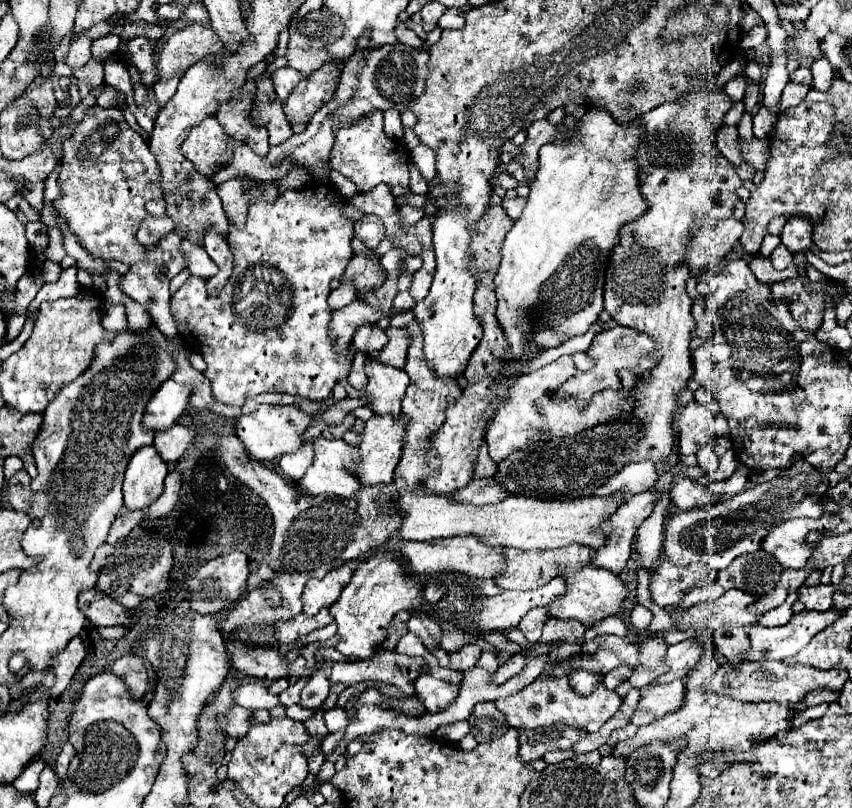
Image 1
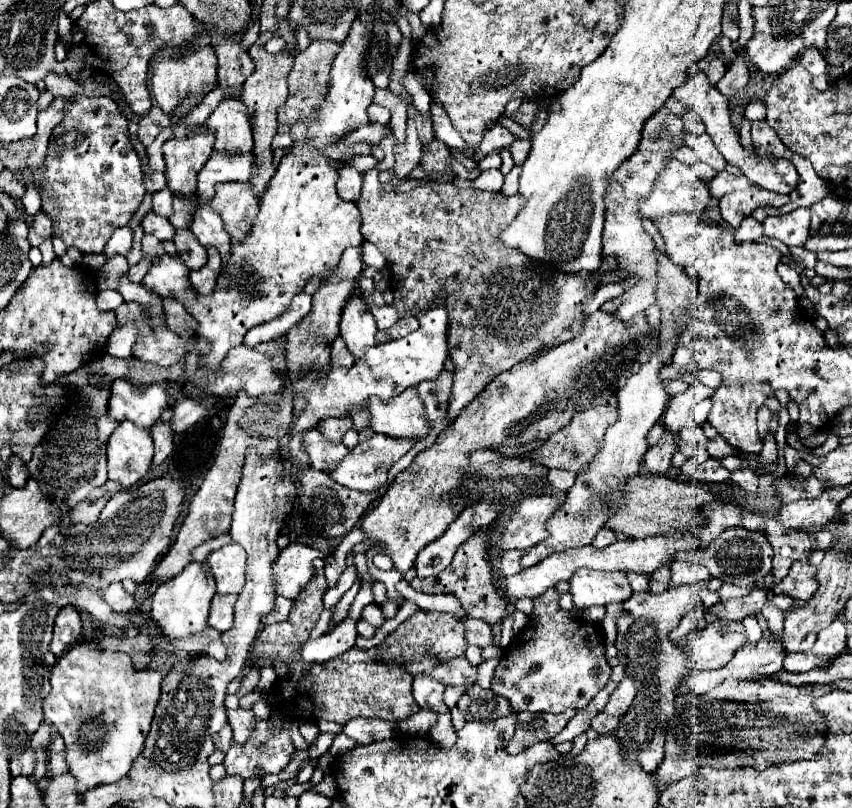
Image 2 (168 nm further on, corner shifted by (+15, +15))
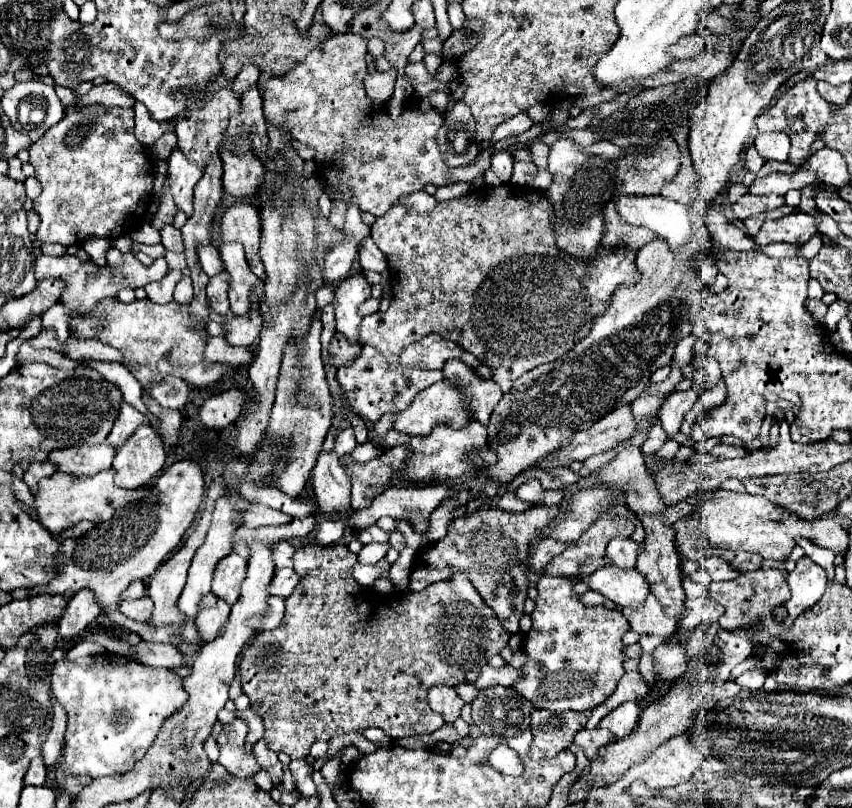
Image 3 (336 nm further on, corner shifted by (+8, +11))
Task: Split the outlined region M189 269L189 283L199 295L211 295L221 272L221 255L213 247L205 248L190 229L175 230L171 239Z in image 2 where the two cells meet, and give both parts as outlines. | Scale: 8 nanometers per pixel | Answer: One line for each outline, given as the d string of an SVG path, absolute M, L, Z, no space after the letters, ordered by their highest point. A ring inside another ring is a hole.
M190 229L175 230L174 238L171 239L181 255L182 262L189 270L198 270L204 267L208 261L207 248L196 240Z
M207 247L208 261L198 270L189 270L189 283L199 295L211 295L221 272L221 255L213 247Z

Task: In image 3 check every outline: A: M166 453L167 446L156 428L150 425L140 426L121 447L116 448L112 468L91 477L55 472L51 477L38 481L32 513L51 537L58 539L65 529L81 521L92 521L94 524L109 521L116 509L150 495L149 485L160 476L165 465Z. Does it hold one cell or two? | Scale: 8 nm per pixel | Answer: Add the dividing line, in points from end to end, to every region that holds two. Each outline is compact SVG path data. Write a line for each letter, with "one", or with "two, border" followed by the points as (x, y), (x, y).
A: two, border (111, 468), (114, 470), (113, 480), (119, 486), (127, 489), (148, 487)

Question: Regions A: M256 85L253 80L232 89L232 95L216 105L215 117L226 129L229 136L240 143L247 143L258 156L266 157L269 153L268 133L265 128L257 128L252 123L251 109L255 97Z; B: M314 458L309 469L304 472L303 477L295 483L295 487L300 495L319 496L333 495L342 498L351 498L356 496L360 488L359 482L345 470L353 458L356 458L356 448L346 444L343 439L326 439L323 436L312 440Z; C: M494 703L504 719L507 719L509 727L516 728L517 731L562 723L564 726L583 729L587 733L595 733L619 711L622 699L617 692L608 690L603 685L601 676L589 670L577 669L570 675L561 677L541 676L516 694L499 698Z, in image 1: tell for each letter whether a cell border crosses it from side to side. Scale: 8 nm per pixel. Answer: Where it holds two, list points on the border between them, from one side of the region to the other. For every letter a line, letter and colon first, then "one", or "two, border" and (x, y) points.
A: one
B: one
C: two, border (568, 675), (568, 685), (578, 694), (585, 696), (597, 687), (600, 679)

